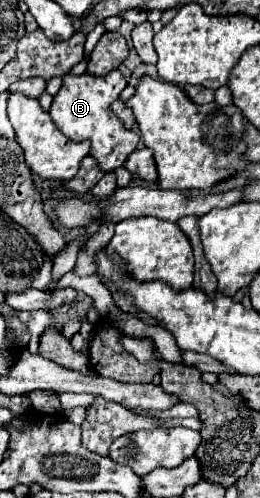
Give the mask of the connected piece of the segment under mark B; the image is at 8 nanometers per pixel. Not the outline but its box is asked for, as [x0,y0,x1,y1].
[49,70,139,172]

